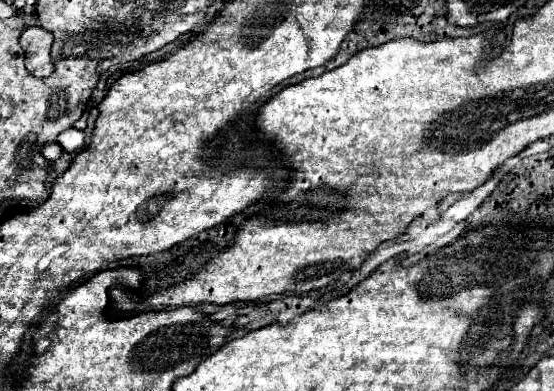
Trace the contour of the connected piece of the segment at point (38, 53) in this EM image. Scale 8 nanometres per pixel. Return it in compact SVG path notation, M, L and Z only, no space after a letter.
M31 26L21 34L21 46L25 50L25 66L29 74L37 78L51 76L51 72L55 70L51 60L51 44L53 34L47 32L45 28Z

